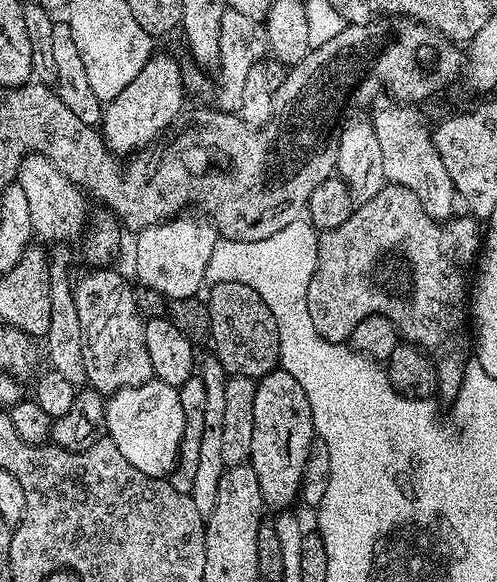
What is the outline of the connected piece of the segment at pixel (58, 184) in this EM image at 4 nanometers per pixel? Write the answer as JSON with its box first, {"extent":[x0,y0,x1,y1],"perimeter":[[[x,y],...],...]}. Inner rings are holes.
{"extent":[16,155,88,245],"perimeter":[[[27,155],[18,167],[16,187],[22,190],[22,195],[26,198],[26,211],[30,214],[28,222],[35,236],[38,234],[42,239],[55,239],[55,244],[58,245],[70,245],[73,244],[73,239],[83,238],[88,227],[87,198],[81,187],[74,186],[67,175],[60,173],[57,164],[45,155]]]}

